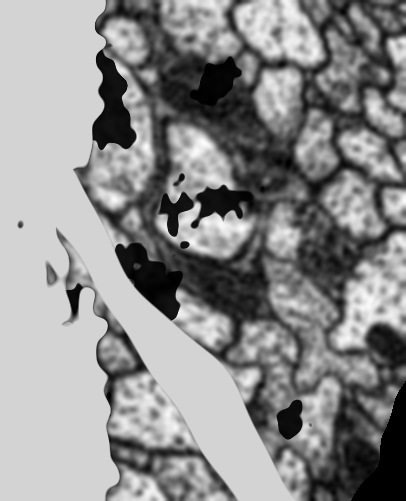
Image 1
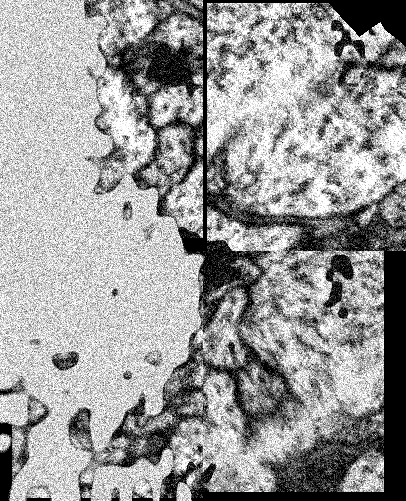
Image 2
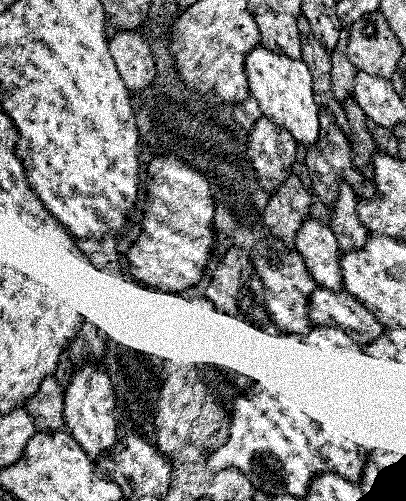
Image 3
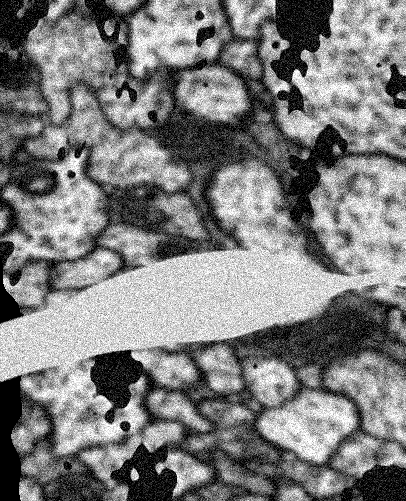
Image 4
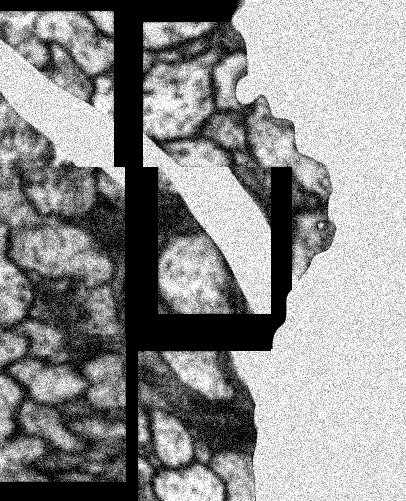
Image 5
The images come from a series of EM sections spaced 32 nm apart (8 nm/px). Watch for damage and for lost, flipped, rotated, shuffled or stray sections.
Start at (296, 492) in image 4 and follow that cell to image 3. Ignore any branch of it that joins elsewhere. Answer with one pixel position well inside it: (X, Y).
(342, 72)

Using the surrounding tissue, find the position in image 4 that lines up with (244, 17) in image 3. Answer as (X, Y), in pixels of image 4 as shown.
(388, 431)

